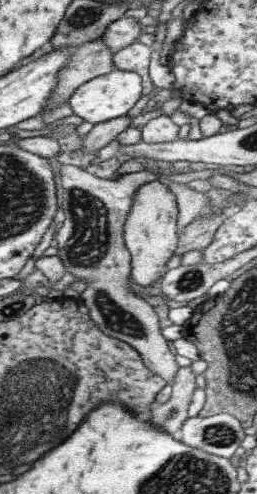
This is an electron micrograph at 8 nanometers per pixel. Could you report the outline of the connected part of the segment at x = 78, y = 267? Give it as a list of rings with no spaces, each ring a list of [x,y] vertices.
[[[73,165],[62,166],[60,173],[62,203],[60,209],[64,214],[64,221],[57,226],[53,238],[56,241],[56,256],[62,261],[65,271],[70,272],[74,278],[79,278],[86,284],[86,287],[79,293],[79,299],[87,308],[87,315],[95,322],[98,330],[110,336],[129,344],[140,355],[142,362],[154,374],[162,377],[166,382],[169,382],[175,377],[175,372],[178,370],[178,364],[174,361],[174,356],[168,349],[166,339],[162,336],[158,328],[158,319],[152,306],[148,305],[146,301],[136,297],[132,290],[128,287],[128,275],[130,274],[130,255],[123,243],[123,231],[125,228],[126,216],[128,216],[128,208],[132,192],[136,188],[140,188],[142,184],[157,180],[158,177],[164,177],[168,181],[179,184],[186,184],[191,180],[201,178],[202,180],[210,178],[213,174],[212,169],[205,167],[202,170],[186,170],[182,173],[166,175],[165,172],[161,174],[154,174],[150,171],[142,170],[118,176],[118,178],[100,179],[80,167]]]

